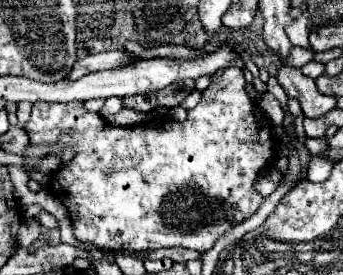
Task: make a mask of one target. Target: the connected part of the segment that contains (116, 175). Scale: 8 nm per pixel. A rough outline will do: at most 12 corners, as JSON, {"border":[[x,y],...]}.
{"border":[[240,67],[184,123],[32,105],[74,237],[208,251],[276,141]]}

